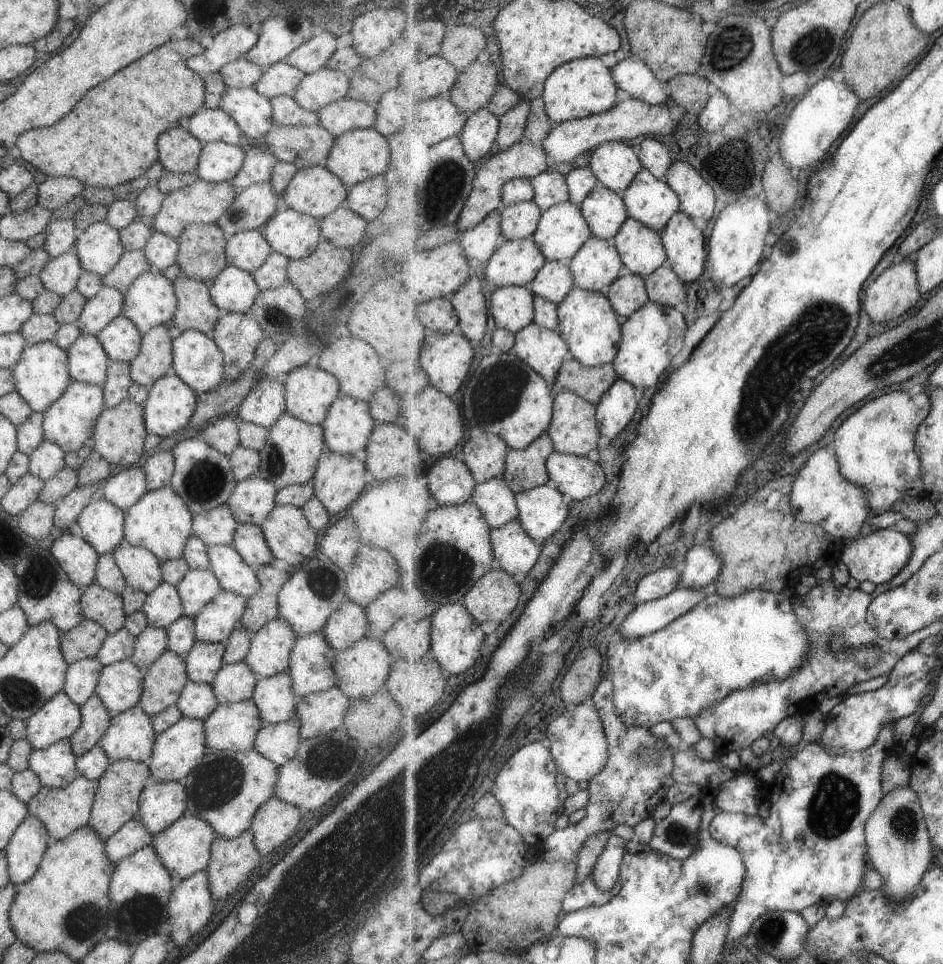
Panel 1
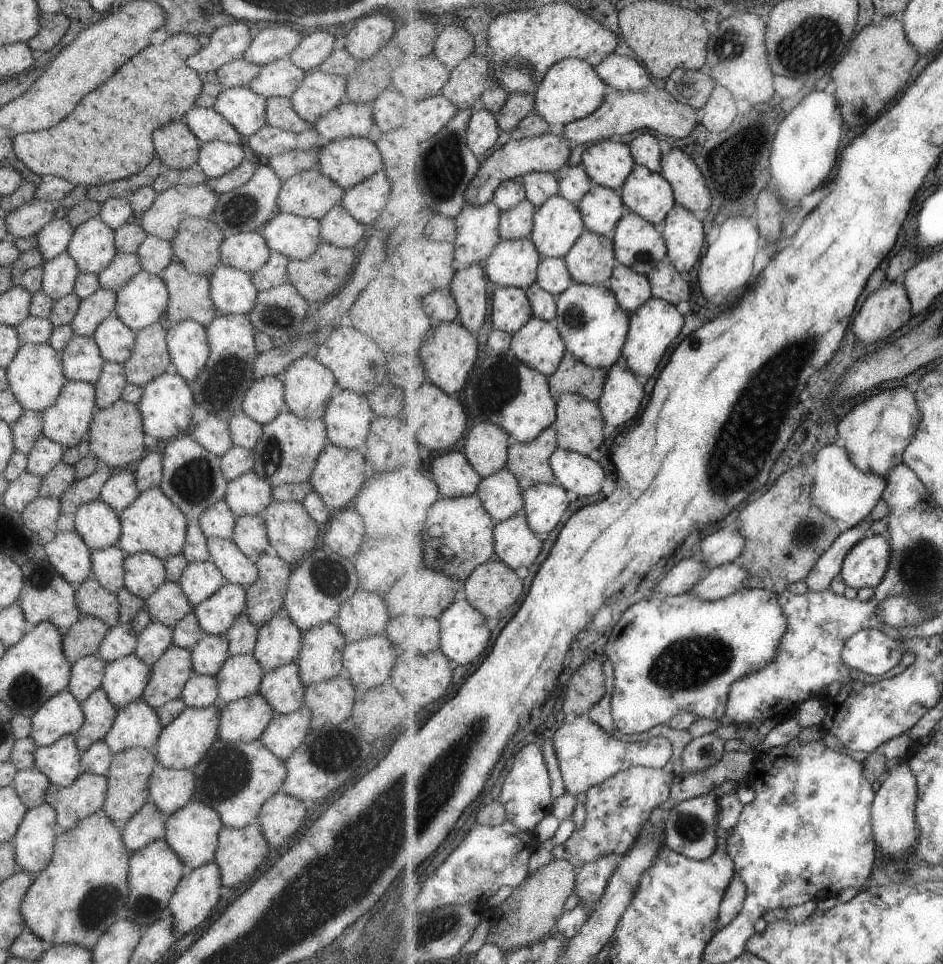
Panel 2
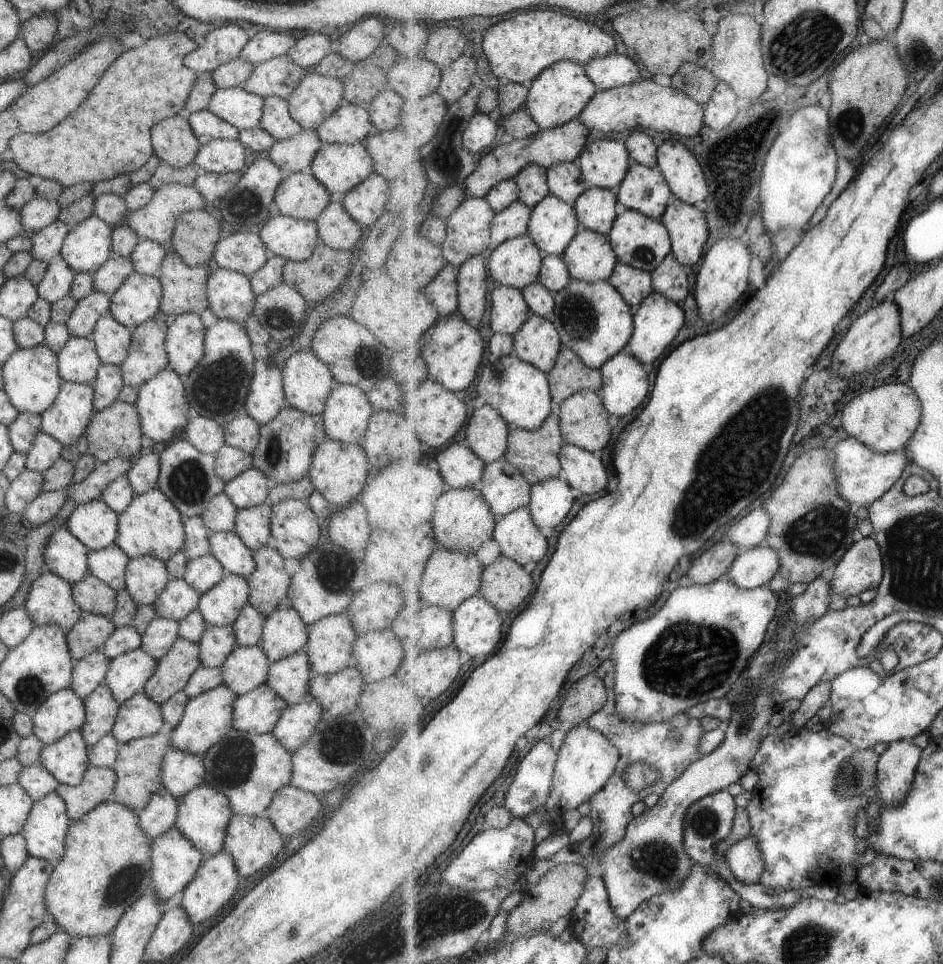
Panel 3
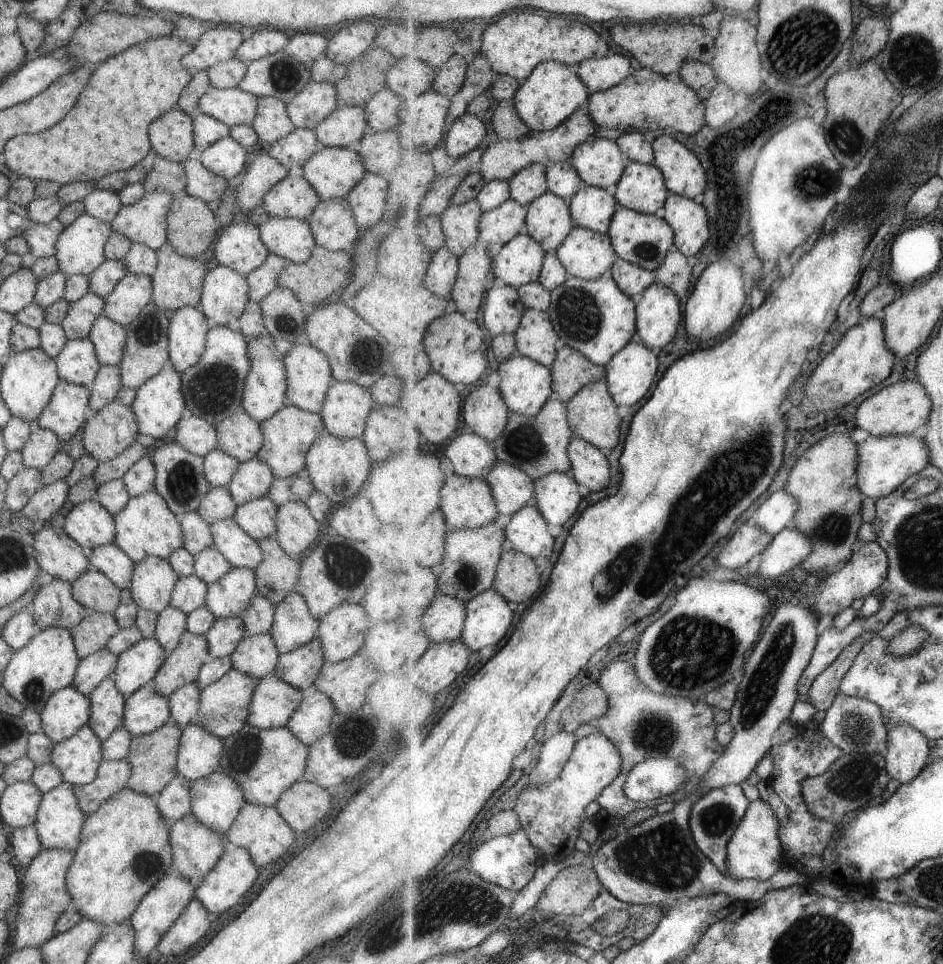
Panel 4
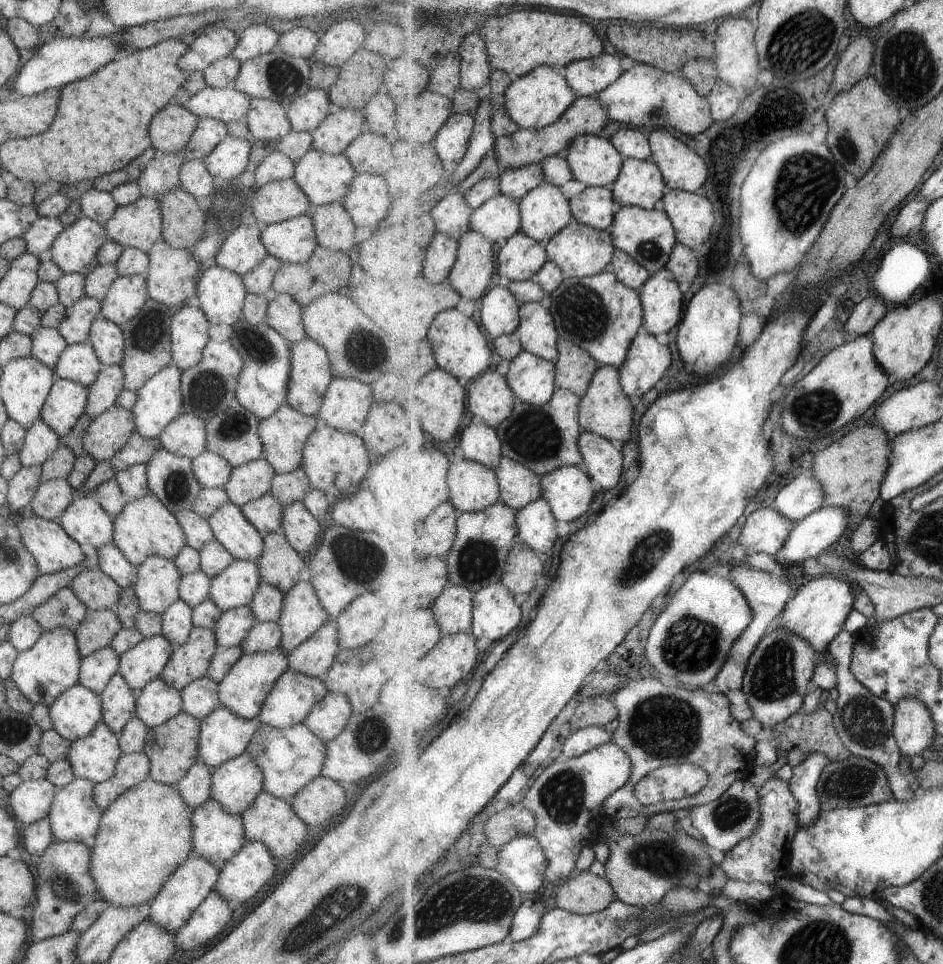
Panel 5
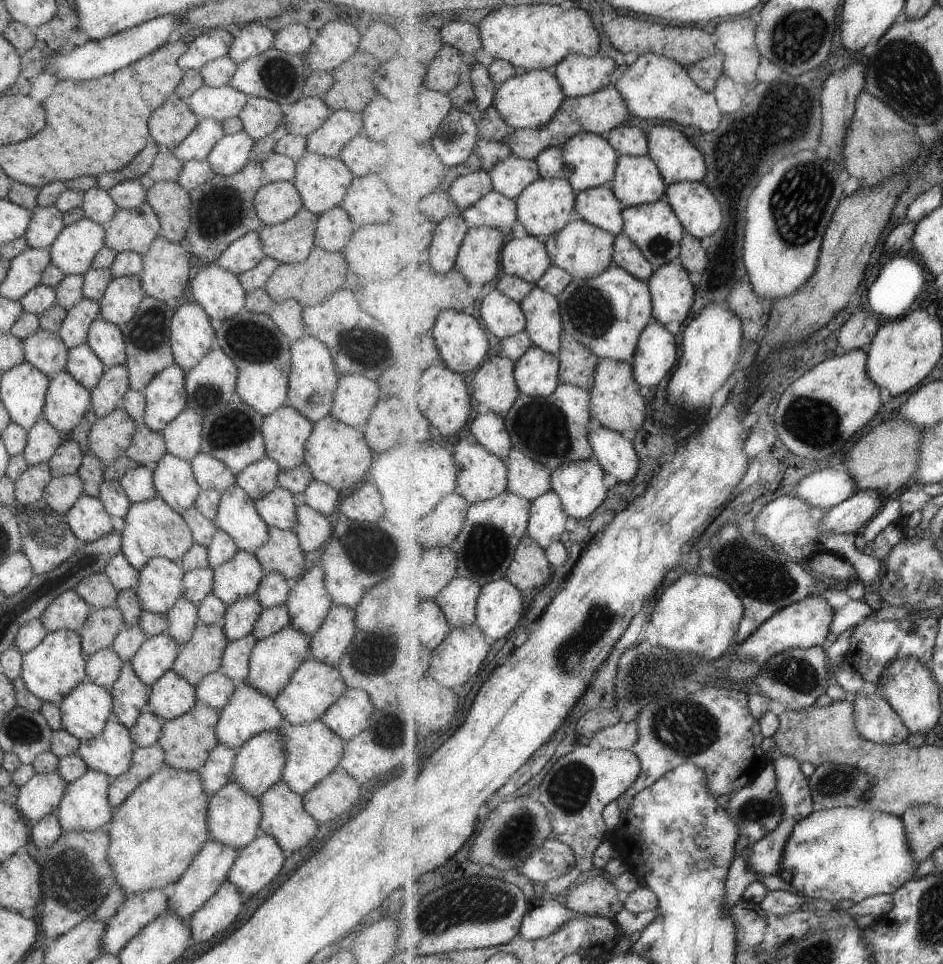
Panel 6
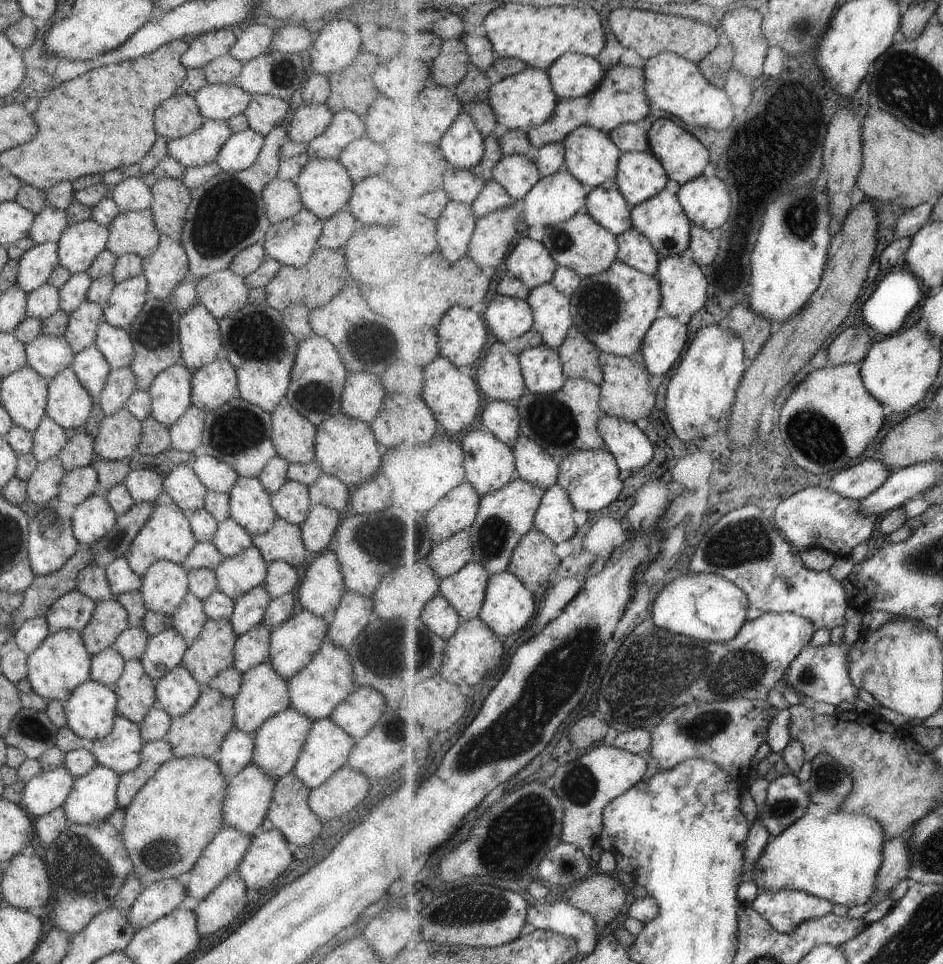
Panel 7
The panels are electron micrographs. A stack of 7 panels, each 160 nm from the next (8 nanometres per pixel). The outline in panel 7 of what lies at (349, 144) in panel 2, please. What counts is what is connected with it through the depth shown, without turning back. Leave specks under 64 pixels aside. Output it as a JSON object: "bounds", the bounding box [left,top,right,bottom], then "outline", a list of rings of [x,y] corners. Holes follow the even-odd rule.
{"bounds":[291,158,352,220],"outline":[[[307,158],[303,168],[291,182],[297,188],[302,208],[320,220],[327,220],[335,212],[345,209],[351,195],[352,183],[349,174],[337,160]]]}

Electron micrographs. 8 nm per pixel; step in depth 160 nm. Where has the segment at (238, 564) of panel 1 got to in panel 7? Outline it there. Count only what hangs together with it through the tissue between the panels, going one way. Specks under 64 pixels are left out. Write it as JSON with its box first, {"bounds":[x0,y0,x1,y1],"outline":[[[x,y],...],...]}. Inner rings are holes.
{"bounds":[228,477,276,538],"outline":[[[239,477],[228,493],[228,517],[251,538],[267,532],[276,520],[269,496],[255,477]]]}

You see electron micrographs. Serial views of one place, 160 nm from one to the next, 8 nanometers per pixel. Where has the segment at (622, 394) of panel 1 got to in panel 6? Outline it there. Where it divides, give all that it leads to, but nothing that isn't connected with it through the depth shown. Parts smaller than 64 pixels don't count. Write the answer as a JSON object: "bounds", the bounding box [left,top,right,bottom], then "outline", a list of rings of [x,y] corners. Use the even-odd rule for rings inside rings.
{"bounds":[632,319,679,388],"outline":[[[657,319],[651,320],[642,332],[632,362],[638,383],[647,388],[657,386],[667,376],[667,370],[671,372],[677,360],[679,348],[675,334],[671,334]]]}

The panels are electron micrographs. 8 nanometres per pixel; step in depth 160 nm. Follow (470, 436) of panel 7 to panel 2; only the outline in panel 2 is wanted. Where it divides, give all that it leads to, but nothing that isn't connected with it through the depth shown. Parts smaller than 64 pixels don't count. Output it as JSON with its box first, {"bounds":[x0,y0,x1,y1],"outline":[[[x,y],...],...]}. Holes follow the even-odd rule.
{"bounds":[422,493,496,582],"outline":[[[478,493],[459,498],[443,497],[430,508],[426,528],[423,529],[422,537],[428,559],[426,564],[466,582],[478,566],[488,561],[495,553],[496,523],[486,511],[486,506]]]}

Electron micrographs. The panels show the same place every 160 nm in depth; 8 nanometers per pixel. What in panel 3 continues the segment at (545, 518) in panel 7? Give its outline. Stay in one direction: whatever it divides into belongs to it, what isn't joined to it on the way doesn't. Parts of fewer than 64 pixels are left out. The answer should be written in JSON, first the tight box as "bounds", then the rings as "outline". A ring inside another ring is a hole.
{"bounds":[494,507,549,566],"outline":[[[529,507],[517,509],[500,519],[494,530],[494,540],[501,546],[501,554],[523,566],[541,562],[549,550],[549,540],[539,530]]]}

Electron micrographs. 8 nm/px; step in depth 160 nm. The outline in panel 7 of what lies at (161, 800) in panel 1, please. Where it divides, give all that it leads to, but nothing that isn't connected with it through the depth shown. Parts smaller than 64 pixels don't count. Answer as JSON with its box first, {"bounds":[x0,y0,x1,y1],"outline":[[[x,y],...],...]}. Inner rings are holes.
{"bounds":[231,662,289,734],"outline":[[[261,662],[253,666],[251,670],[241,676],[241,687],[231,702],[231,718],[233,718],[233,730],[253,734],[263,722],[271,716],[275,716],[289,707],[289,696],[287,696],[287,681],[279,678],[273,668],[267,662]]]}

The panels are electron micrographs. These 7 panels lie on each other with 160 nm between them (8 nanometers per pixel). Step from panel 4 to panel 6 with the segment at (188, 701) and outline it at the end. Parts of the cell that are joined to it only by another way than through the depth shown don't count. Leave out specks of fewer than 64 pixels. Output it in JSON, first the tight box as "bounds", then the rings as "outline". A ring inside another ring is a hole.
{"bounds":[193,670,234,710],"outline":[[[219,670],[206,674],[193,688],[196,702],[217,710],[227,704],[234,691],[232,680]]]}

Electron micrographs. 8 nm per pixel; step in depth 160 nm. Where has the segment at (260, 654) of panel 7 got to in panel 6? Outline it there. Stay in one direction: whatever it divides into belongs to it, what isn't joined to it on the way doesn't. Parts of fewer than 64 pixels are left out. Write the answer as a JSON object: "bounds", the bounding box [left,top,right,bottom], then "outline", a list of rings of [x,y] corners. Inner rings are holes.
{"bounds":[218,633,255,688],"outline":[[[249,633],[237,640],[229,641],[223,649],[218,670],[232,680],[234,688],[248,673],[250,652],[255,643],[255,638]]]}

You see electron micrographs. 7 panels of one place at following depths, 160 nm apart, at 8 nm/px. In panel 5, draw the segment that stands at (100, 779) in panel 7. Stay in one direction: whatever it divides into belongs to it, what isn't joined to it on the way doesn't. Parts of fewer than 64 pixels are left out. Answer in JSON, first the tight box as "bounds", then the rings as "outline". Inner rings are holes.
{"bounds":[45,777,103,846],"outline":[[[75,777],[71,782],[57,789],[49,812],[45,816],[54,840],[84,842],[89,846],[92,844],[103,812],[92,799],[94,784],[90,780]]]}

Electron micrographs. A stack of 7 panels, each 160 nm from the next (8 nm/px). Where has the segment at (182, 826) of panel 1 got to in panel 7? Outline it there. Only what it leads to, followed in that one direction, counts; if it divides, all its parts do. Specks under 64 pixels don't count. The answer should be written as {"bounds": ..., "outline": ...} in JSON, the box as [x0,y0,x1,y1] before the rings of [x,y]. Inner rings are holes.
{"bounds":[251,708,311,780],"outline":[[[285,708],[275,716],[271,716],[251,736],[253,738],[251,764],[255,764],[261,772],[265,772],[267,776],[271,776],[275,780],[288,774],[295,765],[295,760],[307,738],[309,728],[311,728],[311,720],[293,708]]]}

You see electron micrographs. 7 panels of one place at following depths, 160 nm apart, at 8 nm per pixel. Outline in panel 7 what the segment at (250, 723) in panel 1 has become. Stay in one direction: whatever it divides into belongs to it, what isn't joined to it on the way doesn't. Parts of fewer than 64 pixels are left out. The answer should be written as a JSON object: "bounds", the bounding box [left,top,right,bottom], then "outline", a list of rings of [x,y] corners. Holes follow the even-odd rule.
{"bounds":[287,643,358,722],"outline":[[[322,643],[303,669],[287,681],[289,708],[307,716],[311,722],[328,718],[335,706],[338,706],[353,690],[358,688],[351,670],[351,658],[346,652],[333,644]]]}

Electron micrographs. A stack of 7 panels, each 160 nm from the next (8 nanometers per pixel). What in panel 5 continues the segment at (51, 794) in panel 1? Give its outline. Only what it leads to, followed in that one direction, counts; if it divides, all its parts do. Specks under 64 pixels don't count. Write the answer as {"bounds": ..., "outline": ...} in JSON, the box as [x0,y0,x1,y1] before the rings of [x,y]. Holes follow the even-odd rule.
{"bounds":[92,751,149,811],"outline":[[[143,751],[138,753],[121,753],[116,762],[114,773],[107,780],[94,784],[92,788],[92,799],[94,803],[104,811],[120,794],[123,794],[127,789],[130,789],[138,782],[147,778],[149,767],[149,759]]]}

